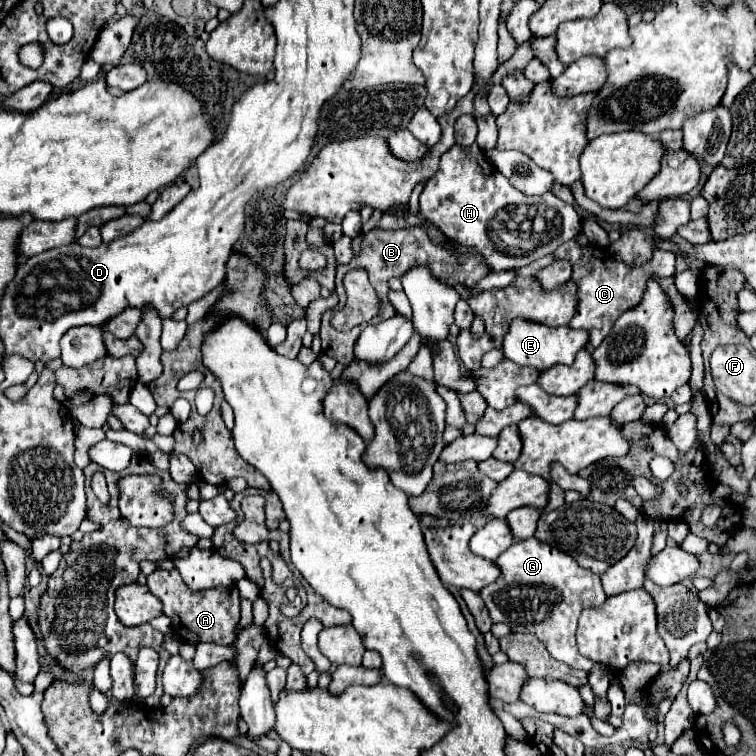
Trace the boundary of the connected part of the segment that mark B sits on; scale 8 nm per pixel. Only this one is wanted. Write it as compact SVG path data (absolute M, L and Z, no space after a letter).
M424 226L410 228L410 230L390 230L390 232L370 230L364 236L364 240L362 240L362 252L360 252L360 256L352 258L352 262L346 264L346 266L338 266L336 292L340 296L340 306L344 304L344 276L346 276L346 272L350 272L354 268L364 268L368 272L368 276L370 276L370 284L374 286L378 298L382 300L382 312L376 318L378 320L392 318L392 314L396 310L394 310L394 306L388 300L388 290L390 290L388 282L392 278L402 278L408 270L412 270L416 266L428 268L434 278L442 280L448 286L464 284L468 290L472 290L480 278L484 278L484 276L490 274L488 264L476 254L476 250L468 250L466 246L454 244L454 242L450 242L450 238L444 238L444 244L438 244L438 242L434 242L428 236L428 230Z

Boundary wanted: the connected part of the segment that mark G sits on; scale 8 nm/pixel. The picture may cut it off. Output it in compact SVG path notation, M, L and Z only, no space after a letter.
M526 538L524 542L512 544L498 560L502 574L496 582L488 584L480 596L490 612L492 622L504 622L512 632L534 634L548 652L568 666L590 672L600 662L592 662L578 652L576 646L576 626L578 616L586 608L602 606L606 594L602 590L600 578L590 570L584 570L572 556L540 542L538 538Z

